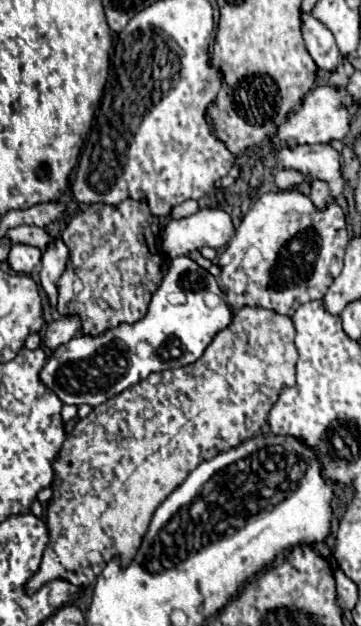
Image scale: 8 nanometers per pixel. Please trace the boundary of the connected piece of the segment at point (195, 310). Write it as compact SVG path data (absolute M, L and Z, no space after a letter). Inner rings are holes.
M182 255L170 261L164 281L154 293L148 313L140 321L118 325L100 337L74 337L50 355L40 371L40 381L52 389L62 403L86 403L96 407L154 371L178 369L198 361L214 335L224 331L230 321L232 313L222 299L216 279L190 257ZM212 293L216 293L216 305L210 297Z

